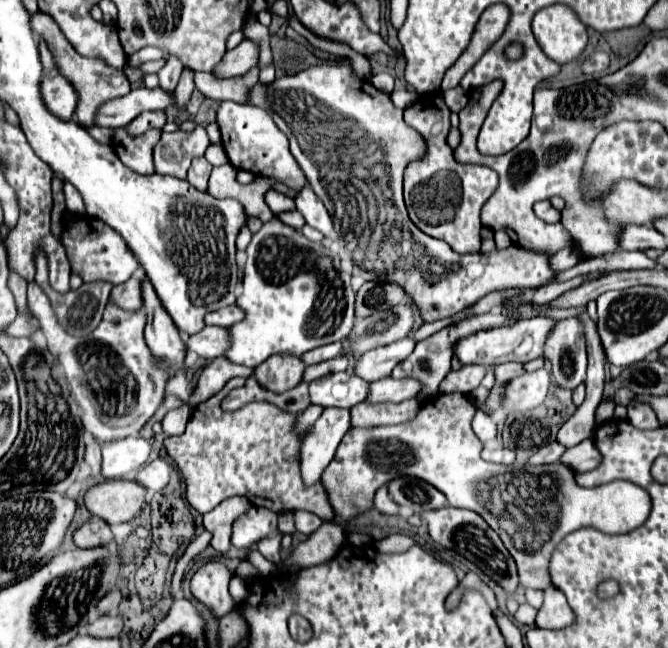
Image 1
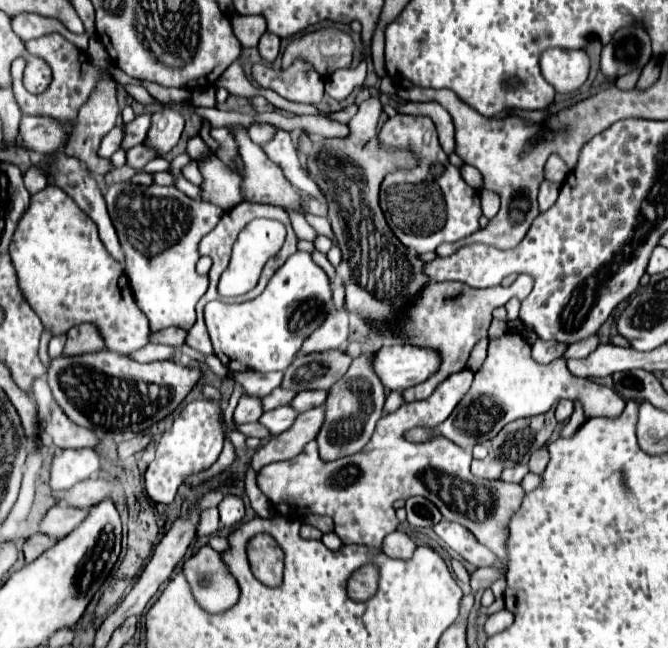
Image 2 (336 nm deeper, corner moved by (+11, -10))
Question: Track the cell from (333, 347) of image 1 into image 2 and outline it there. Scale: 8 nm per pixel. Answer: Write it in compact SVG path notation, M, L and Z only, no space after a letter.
M253 371L241 375L241 373L231 373L231 377L243 385L245 391L249 391L249 395L257 395L257 397L265 397L269 395L269 391L273 391L275 387L281 385L283 381L283 371L275 371L269 375L253 375Z

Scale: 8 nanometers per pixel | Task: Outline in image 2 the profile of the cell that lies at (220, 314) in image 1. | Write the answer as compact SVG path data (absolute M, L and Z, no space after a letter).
M167 327L165 331L153 333L153 343L181 347L185 341L187 341L187 331L185 329L179 329L179 327Z

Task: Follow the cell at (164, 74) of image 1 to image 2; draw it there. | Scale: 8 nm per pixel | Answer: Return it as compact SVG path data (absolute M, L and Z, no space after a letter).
M149 113L137 115L131 123L125 125L125 139L123 139L121 147L123 149L131 149L137 143L143 143L147 133L149 133L149 127L151 127L151 115Z

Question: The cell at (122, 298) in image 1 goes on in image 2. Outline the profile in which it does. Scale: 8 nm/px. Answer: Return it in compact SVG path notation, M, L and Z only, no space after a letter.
M81 323L67 331L67 343L63 355L81 355L89 351L105 349L105 339L93 323Z

